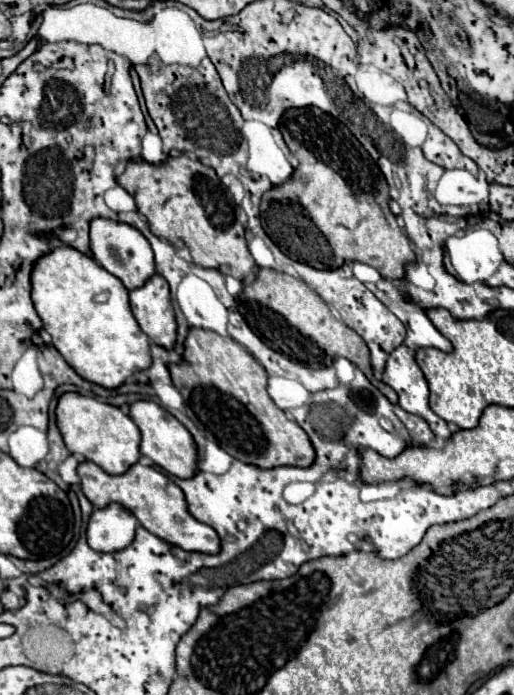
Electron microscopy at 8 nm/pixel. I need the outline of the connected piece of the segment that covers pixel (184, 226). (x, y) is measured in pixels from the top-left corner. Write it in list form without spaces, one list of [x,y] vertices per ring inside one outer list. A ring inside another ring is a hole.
[[[186,153],[170,155],[160,165],[130,159],[116,181],[134,195],[138,211],[148,219],[154,235],[170,241],[176,249],[186,249],[196,265],[214,267],[236,279],[252,273],[254,259],[246,247],[244,227],[236,219],[236,203],[212,167]]]

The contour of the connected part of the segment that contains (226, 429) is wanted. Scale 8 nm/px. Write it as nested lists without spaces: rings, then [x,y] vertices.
[[[190,327],[188,337],[184,341],[182,361],[168,365],[168,371],[174,387],[184,397],[186,415],[210,441],[218,443],[232,457],[262,469],[280,467],[280,465],[308,467],[314,461],[314,449],[304,429],[296,421],[292,421],[282,409],[278,409],[272,403],[272,399],[268,399],[266,393],[268,375],[264,367],[240,343],[234,343],[234,339],[214,335],[214,331],[202,331],[198,327]]]

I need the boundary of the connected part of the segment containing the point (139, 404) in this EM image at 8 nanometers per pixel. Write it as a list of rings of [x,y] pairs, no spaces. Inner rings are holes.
[[[134,401],[130,405],[130,419],[138,425],[140,433],[142,433],[142,441],[140,441],[140,453],[150,457],[158,467],[162,467],[164,471],[168,471],[170,475],[176,477],[192,477],[196,473],[196,447],[194,447],[194,439],[188,433],[188,429],[176,419],[172,417],[162,405],[154,403],[154,401]]]

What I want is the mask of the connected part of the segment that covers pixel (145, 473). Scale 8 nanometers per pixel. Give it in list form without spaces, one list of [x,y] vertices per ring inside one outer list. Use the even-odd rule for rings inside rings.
[[[84,461],[78,465],[78,475],[80,475],[80,485],[84,495],[94,507],[106,507],[108,503],[120,503],[128,511],[136,515],[142,527],[146,527],[150,533],[158,535],[170,545],[176,545],[184,551],[200,551],[200,553],[218,553],[220,549],[220,539],[218,533],[200,521],[196,521],[188,509],[186,509],[186,499],[182,489],[162,471],[156,471],[154,467],[146,467],[142,463],[134,463],[126,473],[122,475],[108,475],[102,471],[96,463]]]

